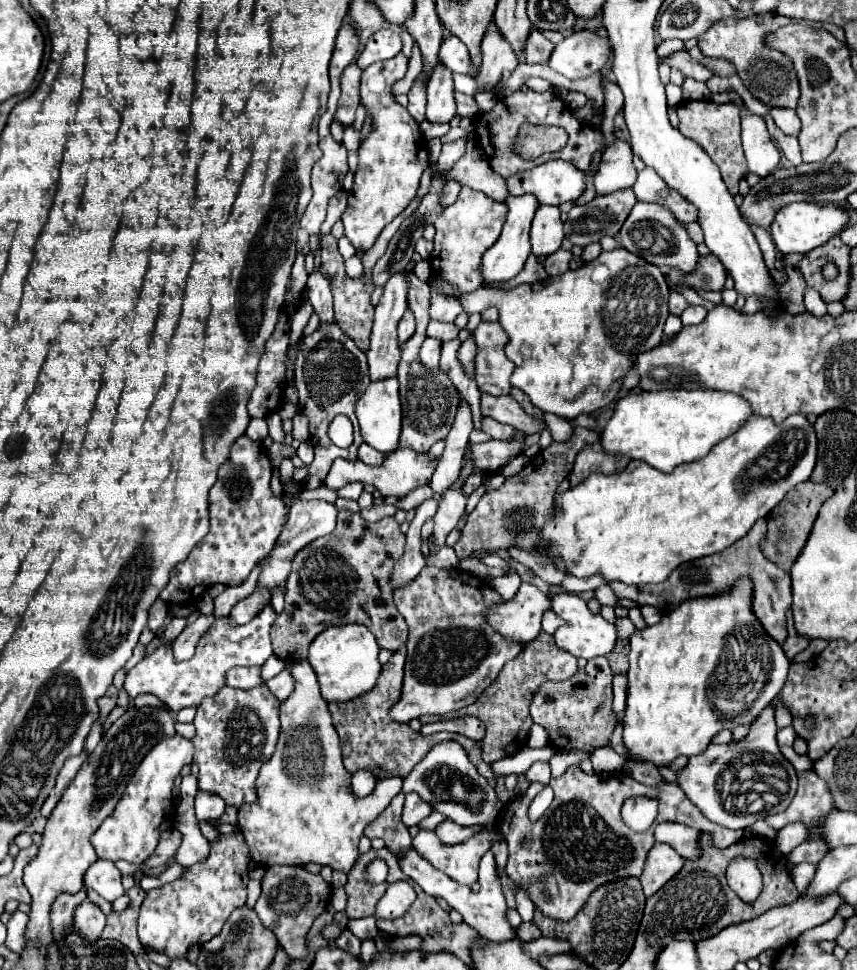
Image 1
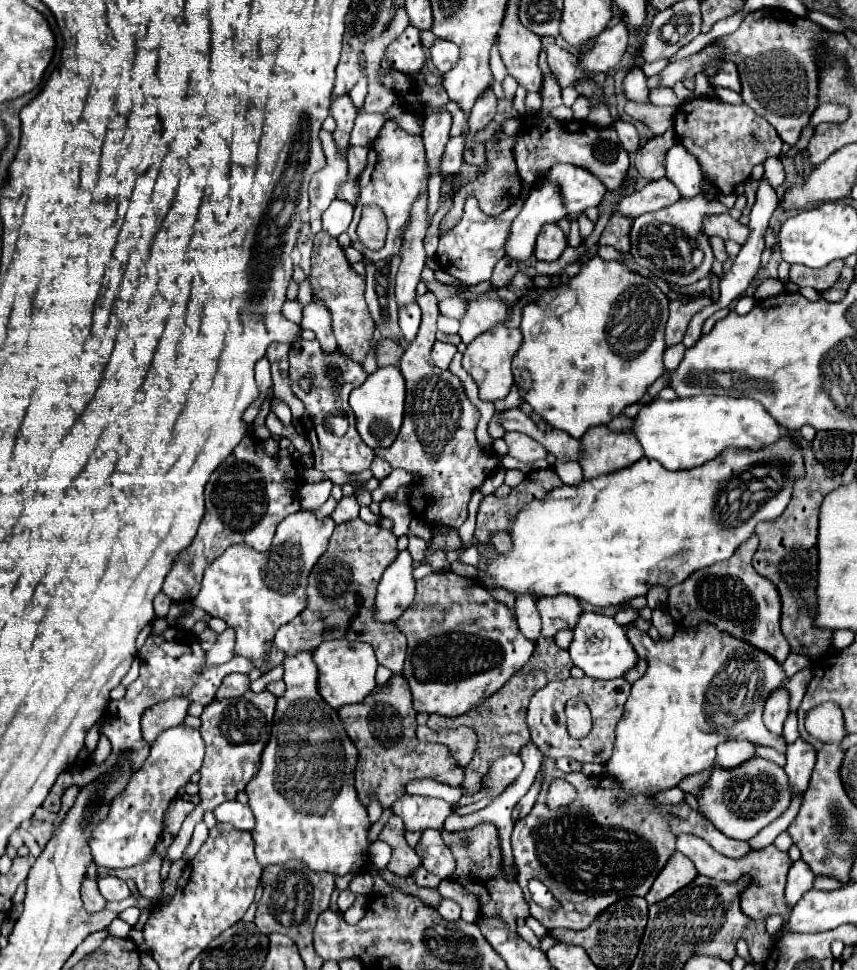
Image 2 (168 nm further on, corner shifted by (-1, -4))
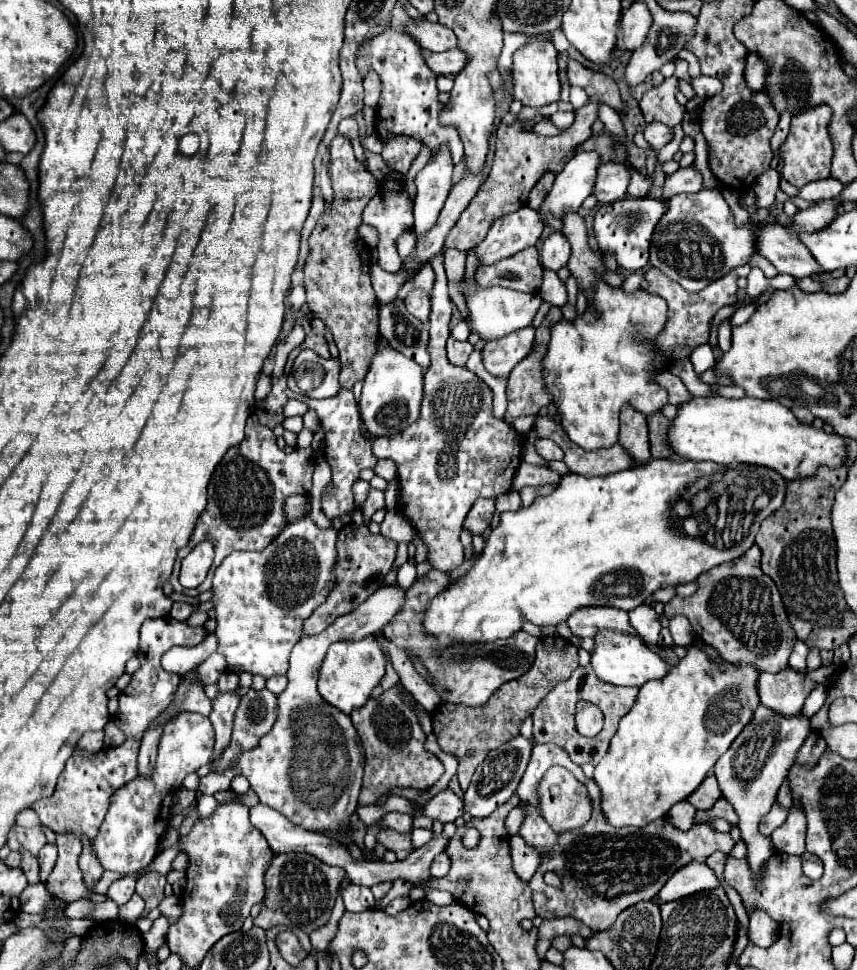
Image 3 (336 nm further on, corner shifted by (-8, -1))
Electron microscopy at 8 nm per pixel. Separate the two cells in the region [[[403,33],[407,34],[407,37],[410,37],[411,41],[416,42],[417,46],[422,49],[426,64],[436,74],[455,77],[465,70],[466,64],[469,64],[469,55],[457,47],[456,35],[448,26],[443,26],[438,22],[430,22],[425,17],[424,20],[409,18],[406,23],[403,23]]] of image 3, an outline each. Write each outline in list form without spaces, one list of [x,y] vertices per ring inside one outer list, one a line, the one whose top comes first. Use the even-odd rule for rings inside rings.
[[[407,19],[403,23],[403,33],[416,42],[417,46],[431,53],[440,53],[446,50],[457,48],[457,39],[454,32],[438,22],[424,20]]]
[[[454,48],[452,50],[442,51],[440,53],[431,53],[429,50],[422,49],[422,55],[428,64],[428,67],[434,73],[455,77],[465,70],[466,64],[469,64],[469,55],[461,48]]]

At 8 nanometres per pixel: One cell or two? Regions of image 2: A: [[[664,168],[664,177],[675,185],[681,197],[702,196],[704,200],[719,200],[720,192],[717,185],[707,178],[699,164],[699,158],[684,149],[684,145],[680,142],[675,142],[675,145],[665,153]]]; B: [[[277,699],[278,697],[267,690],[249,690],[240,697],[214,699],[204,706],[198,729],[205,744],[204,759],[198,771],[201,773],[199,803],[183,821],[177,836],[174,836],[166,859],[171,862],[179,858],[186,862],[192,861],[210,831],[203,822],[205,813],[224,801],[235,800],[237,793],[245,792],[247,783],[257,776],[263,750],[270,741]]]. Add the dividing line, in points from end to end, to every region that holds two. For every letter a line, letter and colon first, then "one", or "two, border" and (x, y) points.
A: one
B: two, border (202, 822), (199, 822), (192, 830), (190, 840), (182, 852), (182, 857)

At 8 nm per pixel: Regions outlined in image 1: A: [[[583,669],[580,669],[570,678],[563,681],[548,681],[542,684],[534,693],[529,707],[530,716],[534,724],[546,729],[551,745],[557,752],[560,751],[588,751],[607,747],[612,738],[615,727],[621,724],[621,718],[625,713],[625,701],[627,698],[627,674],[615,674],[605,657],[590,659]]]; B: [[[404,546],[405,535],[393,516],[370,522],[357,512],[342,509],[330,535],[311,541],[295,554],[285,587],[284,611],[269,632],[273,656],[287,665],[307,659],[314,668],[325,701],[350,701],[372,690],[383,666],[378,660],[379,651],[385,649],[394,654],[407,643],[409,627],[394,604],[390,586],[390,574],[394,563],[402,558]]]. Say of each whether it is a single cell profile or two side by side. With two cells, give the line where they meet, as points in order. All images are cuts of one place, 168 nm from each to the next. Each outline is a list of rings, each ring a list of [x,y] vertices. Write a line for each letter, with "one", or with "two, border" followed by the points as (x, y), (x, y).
A: two, border (615, 674), (612, 678), (612, 707), (621, 717)
B: two, border (380, 649), (373, 634), (363, 624), (330, 625), (310, 643), (307, 658)

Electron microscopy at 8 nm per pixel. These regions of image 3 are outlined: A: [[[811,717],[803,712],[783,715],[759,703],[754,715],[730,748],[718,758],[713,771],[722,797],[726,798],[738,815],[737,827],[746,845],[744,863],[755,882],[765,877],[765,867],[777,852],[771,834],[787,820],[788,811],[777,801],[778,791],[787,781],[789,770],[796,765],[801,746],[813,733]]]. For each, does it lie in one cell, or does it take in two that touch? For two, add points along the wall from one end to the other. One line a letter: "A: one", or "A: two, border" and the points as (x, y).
A: two, border (777, 802), (760, 821), (759, 825), (760, 832), (770, 837)

